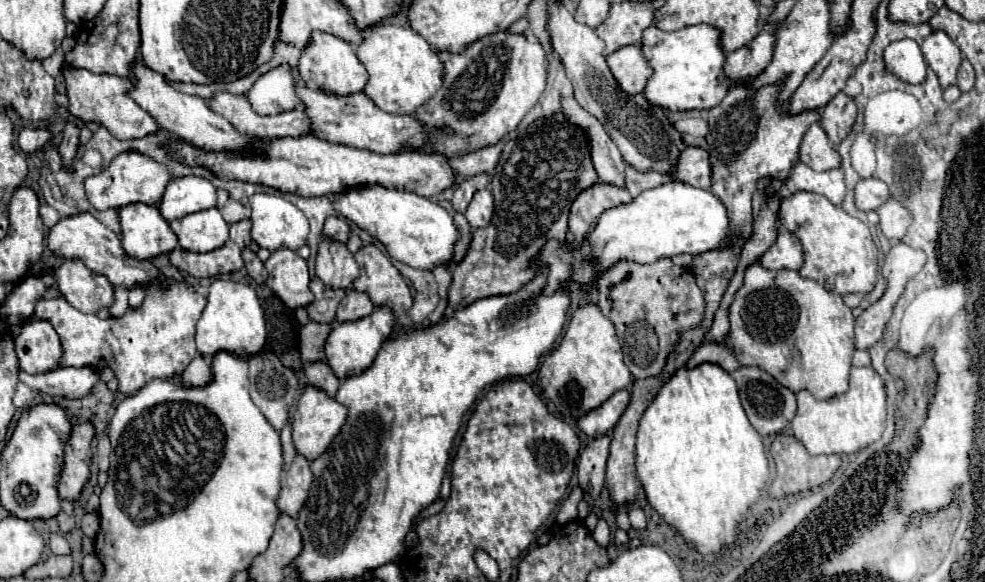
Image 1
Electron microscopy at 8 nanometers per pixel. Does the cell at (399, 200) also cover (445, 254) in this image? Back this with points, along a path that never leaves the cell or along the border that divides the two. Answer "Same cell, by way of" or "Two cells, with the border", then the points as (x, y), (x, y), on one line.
Same cell, by way of (414, 226), (442, 238)

